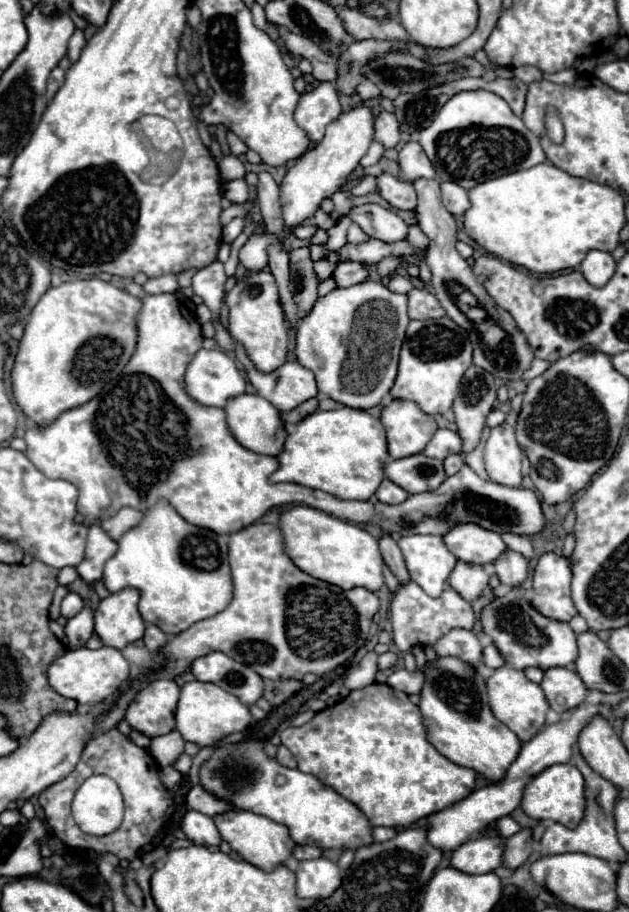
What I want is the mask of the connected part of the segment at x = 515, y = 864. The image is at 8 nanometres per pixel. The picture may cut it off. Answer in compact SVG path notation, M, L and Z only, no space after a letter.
M527 828L507 838L503 850L503 866L509 870L517 870L529 858L531 848L533 848L533 838L531 838L531 830Z

